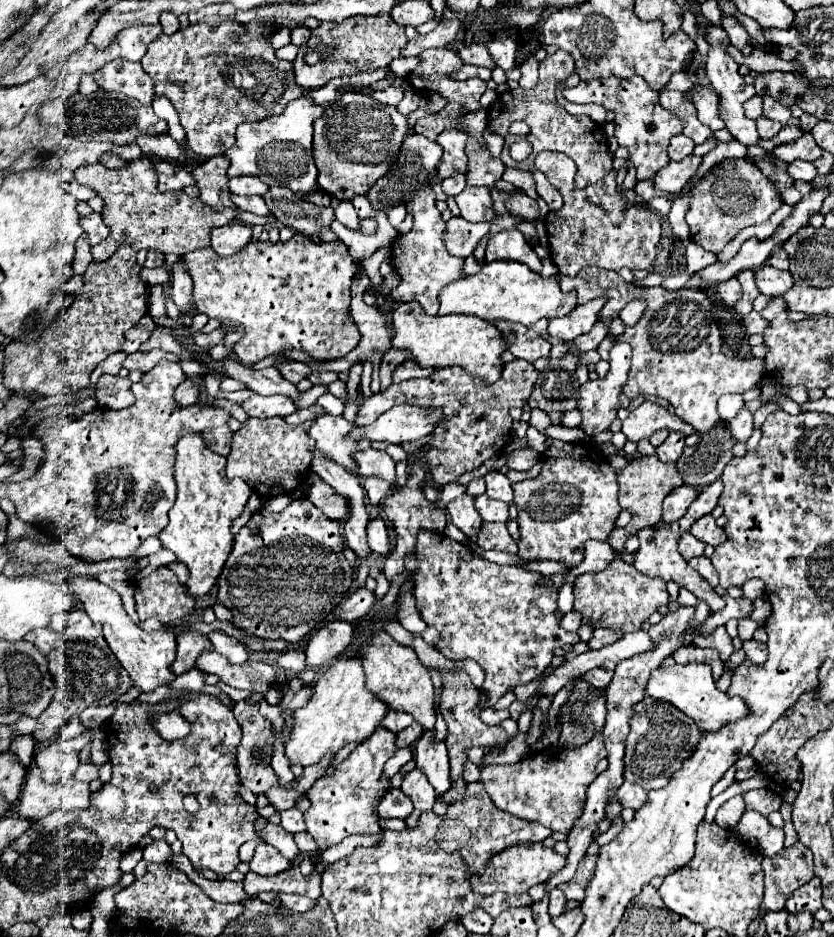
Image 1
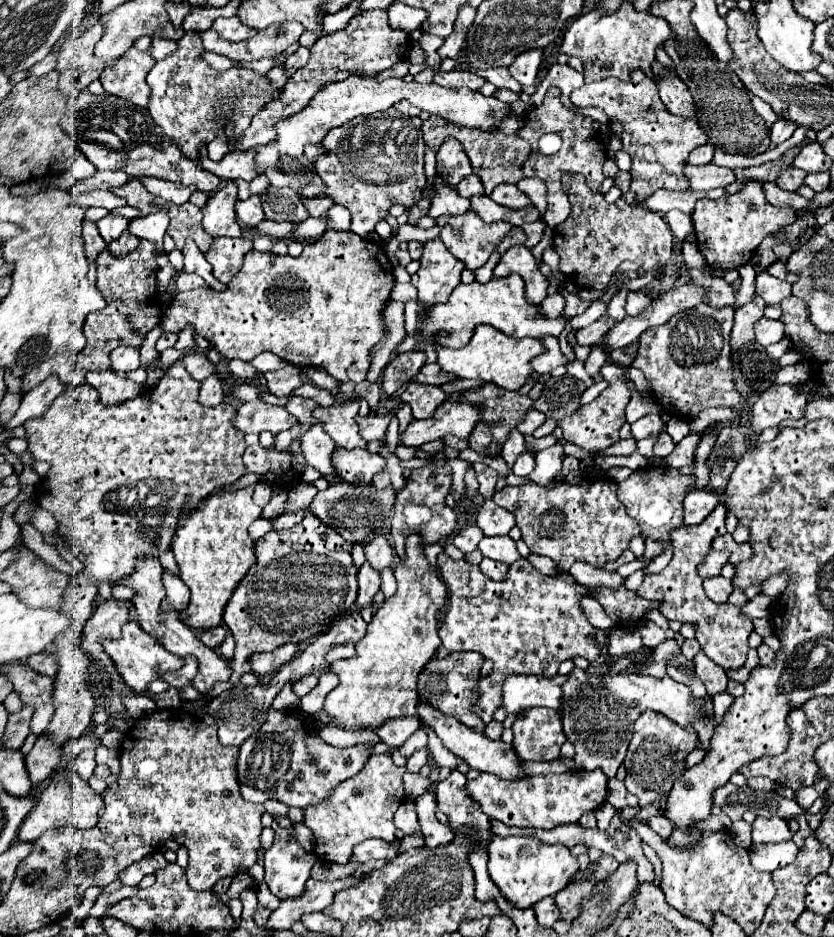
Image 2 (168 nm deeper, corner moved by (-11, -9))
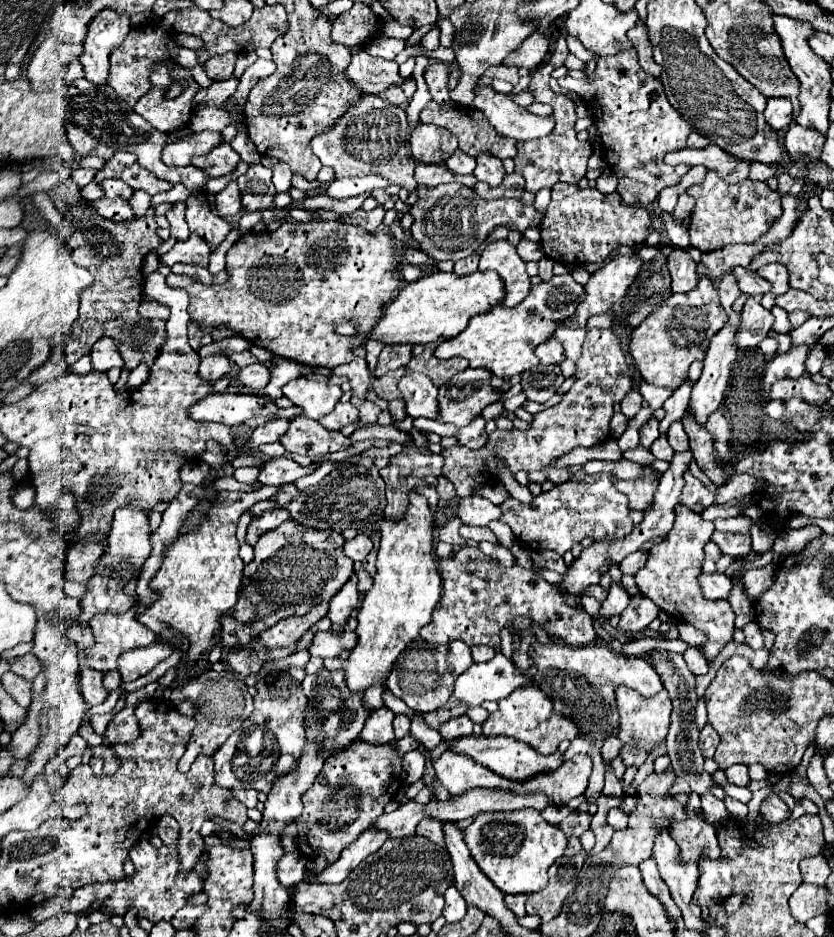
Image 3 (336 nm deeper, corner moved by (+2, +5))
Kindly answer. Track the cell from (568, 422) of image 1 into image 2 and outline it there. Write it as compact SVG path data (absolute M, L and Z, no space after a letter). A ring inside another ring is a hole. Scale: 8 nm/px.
M556 443L556 445L548 447L548 449L544 449L542 453L538 453L536 471L528 479L518 481L518 485L526 483L526 481L534 481L538 485L550 485L554 475L562 469L562 457L564 457L564 443ZM538 475L540 475L540 479L538 479Z

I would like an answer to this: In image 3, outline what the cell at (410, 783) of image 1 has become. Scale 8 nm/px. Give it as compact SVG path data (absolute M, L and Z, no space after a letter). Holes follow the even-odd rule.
M423 819L417 827L417 835L421 837L427 837L429 841L433 841L435 845L441 845L445 847L445 841L443 841L443 827L439 821L433 821L433 819Z

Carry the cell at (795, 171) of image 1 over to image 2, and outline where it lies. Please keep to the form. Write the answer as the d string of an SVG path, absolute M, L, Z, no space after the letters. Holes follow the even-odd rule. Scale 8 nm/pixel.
M790 167L790 169L780 173L780 177L776 179L776 185L782 187L782 189L788 189L788 191L796 191L804 185L806 175L808 175L806 171L798 171L796 167Z

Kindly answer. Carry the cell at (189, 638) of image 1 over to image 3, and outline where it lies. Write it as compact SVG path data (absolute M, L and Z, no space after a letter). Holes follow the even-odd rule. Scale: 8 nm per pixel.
M153 643L149 647L139 647L123 653L117 661L117 671L121 675L121 681L127 683L147 675L157 663L165 661L171 653L173 653L173 647L167 643Z

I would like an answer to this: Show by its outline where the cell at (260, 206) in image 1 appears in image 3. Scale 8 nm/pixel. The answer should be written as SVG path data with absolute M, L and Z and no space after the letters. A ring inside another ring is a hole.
M231 181L225 189L221 189L215 195L215 209L219 217L235 217L243 211L241 199L239 199L239 187L235 181Z

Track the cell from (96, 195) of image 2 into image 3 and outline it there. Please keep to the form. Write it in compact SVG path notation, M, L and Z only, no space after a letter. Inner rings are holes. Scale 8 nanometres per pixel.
M107 179L105 183L101 183L101 187L105 189L107 197L121 197L121 199L129 201L131 195L133 195L133 189L129 189L129 185L125 185L117 179Z

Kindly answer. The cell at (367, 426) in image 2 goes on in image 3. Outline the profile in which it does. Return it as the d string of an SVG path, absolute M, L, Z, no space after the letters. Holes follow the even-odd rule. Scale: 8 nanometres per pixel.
M337 403L333 413L321 417L321 425L325 425L325 429L339 431L341 427L353 423L355 419L359 419L359 411L351 403Z

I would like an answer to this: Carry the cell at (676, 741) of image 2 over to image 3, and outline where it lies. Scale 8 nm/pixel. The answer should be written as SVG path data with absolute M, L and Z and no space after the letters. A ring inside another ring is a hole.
M623 685L617 687L617 711L619 711L619 739L623 741L623 749L621 749L621 757L625 761L625 765L643 765L647 755L653 751L653 747L657 747L661 741L665 741L667 731L669 731L669 715L671 715L671 699L669 693L663 689L661 693L653 695L653 697L641 697L637 691L627 689Z

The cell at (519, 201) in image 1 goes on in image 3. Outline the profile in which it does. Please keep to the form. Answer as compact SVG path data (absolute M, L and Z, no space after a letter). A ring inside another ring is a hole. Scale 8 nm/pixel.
M479 153L475 159L477 159L477 167L475 167L473 175L477 177L477 181L485 181L491 187L501 185L503 175L505 175L501 159L493 157L491 153Z

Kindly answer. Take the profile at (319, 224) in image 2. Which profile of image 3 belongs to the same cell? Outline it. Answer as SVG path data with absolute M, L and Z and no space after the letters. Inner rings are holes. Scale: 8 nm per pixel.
M379 175L355 177L355 179L336 179L327 187L327 195L332 199L347 199L361 193L371 193L373 189L387 189L391 181L381 179Z

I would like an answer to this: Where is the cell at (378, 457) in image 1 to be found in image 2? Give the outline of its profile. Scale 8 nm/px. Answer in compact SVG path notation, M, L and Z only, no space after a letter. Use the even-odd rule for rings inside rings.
M336 449L334 467L342 481L354 485L370 485L372 477L386 469L386 459L366 449L352 449L352 451Z

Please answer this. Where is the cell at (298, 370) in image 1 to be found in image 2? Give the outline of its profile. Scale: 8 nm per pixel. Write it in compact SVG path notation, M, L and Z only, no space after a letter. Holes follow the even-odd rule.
M288 363L280 371L266 373L264 377L268 381L268 391L274 393L276 397L288 397L288 395L292 395L292 391L296 391L298 387L304 385L304 381L300 377L300 367L294 367L292 363Z

